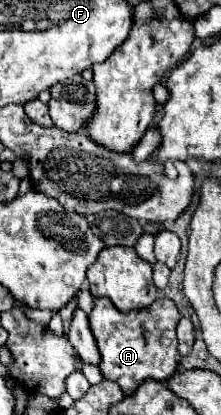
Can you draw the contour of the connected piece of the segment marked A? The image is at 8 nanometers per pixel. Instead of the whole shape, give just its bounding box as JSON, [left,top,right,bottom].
[88,297,180,395]

